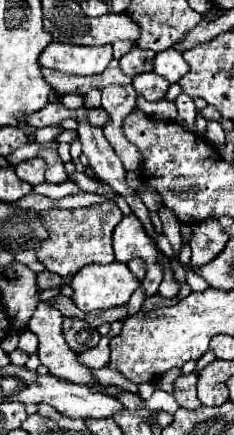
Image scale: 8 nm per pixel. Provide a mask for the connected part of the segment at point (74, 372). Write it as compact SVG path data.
M40 302L34 310L28 322L28 330L38 336L40 364L58 378L76 384L90 384L94 382L90 370L76 360L76 354L64 342L62 322L62 314L48 302Z

